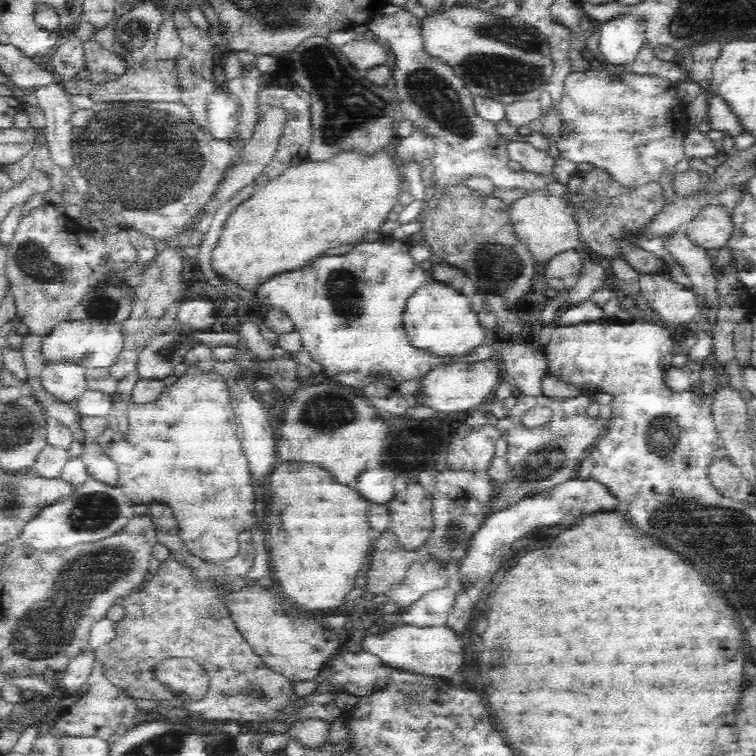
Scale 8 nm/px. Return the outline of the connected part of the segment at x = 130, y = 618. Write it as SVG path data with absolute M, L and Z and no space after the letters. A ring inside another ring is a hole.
M172 558L161 563L158 572L149 575L137 591L121 598L123 617L114 623L115 635L110 642L98 647L94 653L102 661L106 679L134 700L167 700L175 707L191 711L195 718L213 723L235 721L238 723L256 722L256 724L285 724L289 728L310 719L332 723L344 712L335 703L308 703L306 698L294 691L294 683L275 670L270 670L264 661L254 653L250 643L238 630L237 622L229 609L229 595L232 592L232 578L208 577L200 579L192 567ZM187 658L195 660L207 673L209 686L207 694L198 700L187 701L162 683L157 677L160 662L171 659Z

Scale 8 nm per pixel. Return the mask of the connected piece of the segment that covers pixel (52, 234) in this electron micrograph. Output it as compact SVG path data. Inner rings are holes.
M43 205L42 208L34 208L26 216L24 216L20 222L20 225L17 227L14 239L8 246L5 254L7 263L5 276L10 284L10 290L12 294L11 299L15 301L16 319L26 324L26 326L28 326L30 329L30 333L36 334L41 338L44 338L44 336L46 336L46 334L52 330L52 327L55 324L70 318L71 310L74 308L74 306L82 302L82 299L91 291L93 287L104 285L104 283L106 283L111 277L118 275L119 273L126 272L127 269L132 266L132 264L138 262L138 251L134 249L134 246L129 238L129 232L127 230L111 230L108 234L106 234L106 236L104 236L104 238L94 238L94 250L82 250L82 246L84 246L84 244L82 244L82 240L78 238L80 230L74 230L74 228L62 230L62 218L60 218L60 216L54 212L55 209L56 208L44 208Z

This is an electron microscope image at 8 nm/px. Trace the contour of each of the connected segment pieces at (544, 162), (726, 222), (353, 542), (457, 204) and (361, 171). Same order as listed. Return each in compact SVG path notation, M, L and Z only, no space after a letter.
M514 141L508 147L510 160L515 160L522 165L524 172L534 172L545 175L554 172L555 160L548 151L536 150L528 141Z
M717 203L710 204L700 210L683 230L696 247L713 253L729 244L734 230L730 215Z
M278 464L274 468L274 472L272 472L272 476L270 476L270 496L272 496L272 514L270 514L270 522L268 522L270 528L268 528L266 546L268 546L268 552L270 552L268 554L268 562L274 568L271 575L278 580L278 593L288 602L293 603L303 612L313 617L343 612L346 607L348 593L355 589L354 582L356 582L358 572L360 572L360 568L362 568L365 562L364 558L371 553L372 542L368 530L368 508L370 508L370 504L366 500L362 500L356 490L346 488L346 486L338 486L338 483L330 478L330 474L326 474L324 470L320 470L318 466L312 466L311 464L308 464L308 466L306 464Z
M464 185L444 193L436 208L432 208L421 223L426 247L432 250L433 259L462 271L475 288L481 290L479 294L502 297L508 309L512 308L518 298L530 292L532 280L536 278L536 262L530 247L521 242L516 235L509 218L511 205L504 204L496 196L483 196Z
M383 150L372 154L372 156L362 156L362 154L356 154L356 152L342 152L338 154L334 160L328 160L328 162L304 162L297 163L290 166L282 176L278 178L272 178L270 182L258 185L253 190L250 198L244 200L240 206L236 207L228 220L226 220L226 226L222 230L222 236L216 244L216 248L212 250L212 258L210 258L210 268L214 271L216 276L220 279L224 279L227 284L234 282L234 285L238 285L244 290L256 292L260 285L264 285L268 280L271 280L274 276L300 270L304 268L308 262L316 260L316 256L322 256L326 254L330 248L338 248L338 246L351 245L353 248L363 242L363 237L370 232L376 232L387 221L388 215L392 210L397 209L399 191L399 172L397 165L393 158Z

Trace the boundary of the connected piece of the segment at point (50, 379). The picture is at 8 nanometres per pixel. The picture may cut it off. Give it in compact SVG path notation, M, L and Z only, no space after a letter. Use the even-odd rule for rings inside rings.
M69 362L46 364L40 375L42 388L56 401L73 404L87 391L85 368Z

